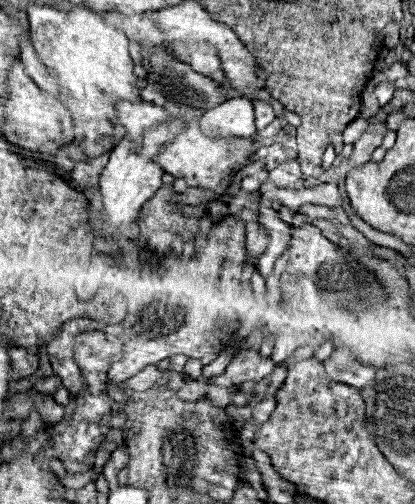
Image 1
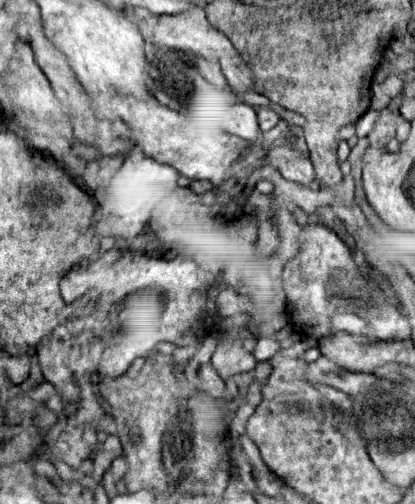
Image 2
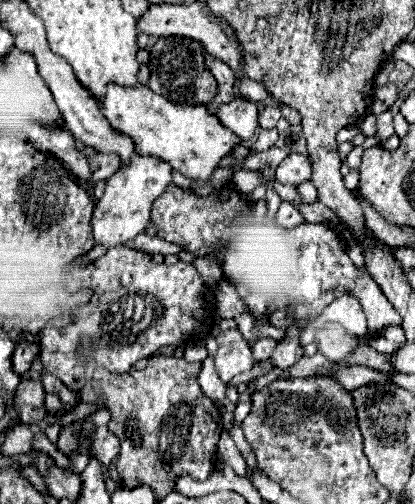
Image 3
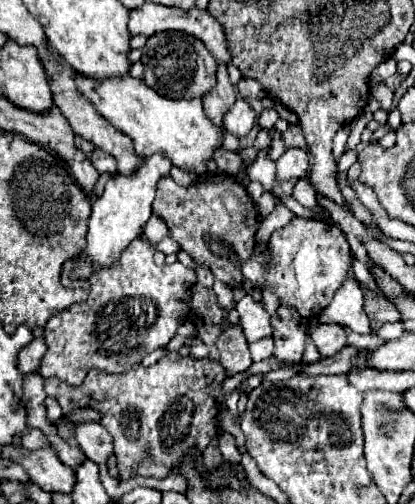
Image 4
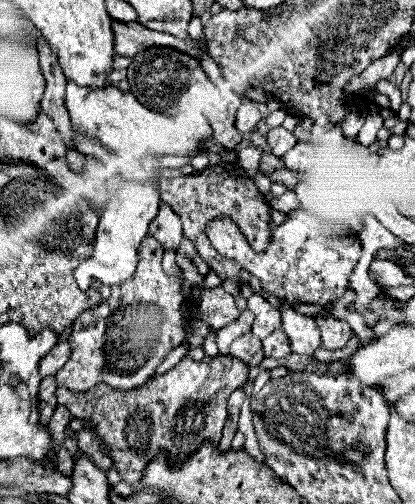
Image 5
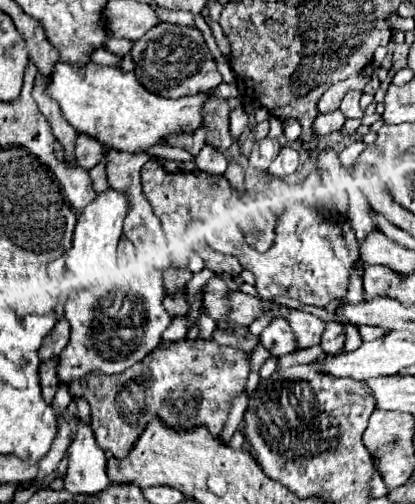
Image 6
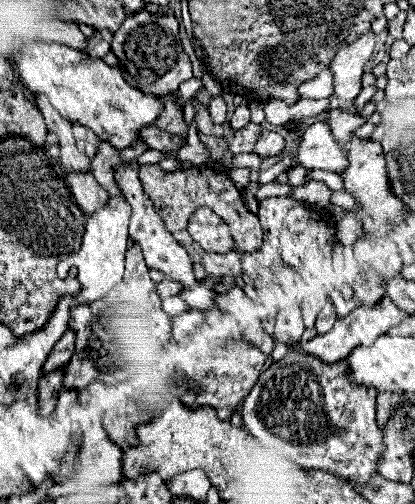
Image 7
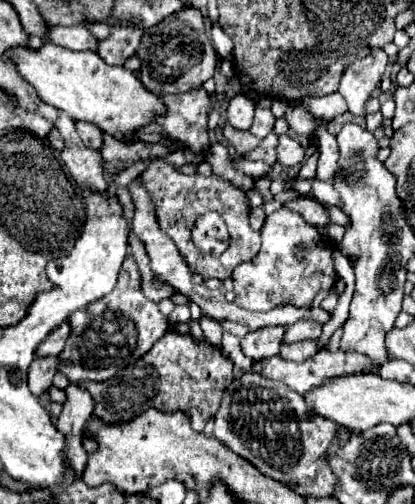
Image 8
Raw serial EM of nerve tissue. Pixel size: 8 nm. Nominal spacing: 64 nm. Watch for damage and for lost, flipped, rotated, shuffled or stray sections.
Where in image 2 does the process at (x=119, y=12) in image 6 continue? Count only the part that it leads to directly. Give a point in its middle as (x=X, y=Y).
(x=192, y=32)

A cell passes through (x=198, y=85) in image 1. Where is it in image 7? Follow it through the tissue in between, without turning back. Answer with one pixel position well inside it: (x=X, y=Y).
(x=151, y=56)

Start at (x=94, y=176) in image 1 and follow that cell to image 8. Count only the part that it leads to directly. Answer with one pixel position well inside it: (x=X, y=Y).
(x=93, y=138)

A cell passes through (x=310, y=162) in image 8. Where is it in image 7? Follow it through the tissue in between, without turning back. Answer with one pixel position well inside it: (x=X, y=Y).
(x=269, y=175)

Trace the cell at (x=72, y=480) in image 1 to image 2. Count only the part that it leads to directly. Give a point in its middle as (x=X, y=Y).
(x=43, y=467)

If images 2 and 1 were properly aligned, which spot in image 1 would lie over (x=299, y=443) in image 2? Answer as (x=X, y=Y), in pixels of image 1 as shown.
(x=313, y=448)

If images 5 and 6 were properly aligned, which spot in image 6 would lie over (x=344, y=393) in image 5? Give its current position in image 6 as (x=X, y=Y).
(x=338, y=385)

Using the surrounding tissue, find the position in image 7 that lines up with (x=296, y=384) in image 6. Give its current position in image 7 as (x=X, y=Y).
(x=301, y=368)

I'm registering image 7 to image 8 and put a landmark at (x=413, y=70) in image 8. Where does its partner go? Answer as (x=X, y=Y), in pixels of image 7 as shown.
(x=402, y=40)

